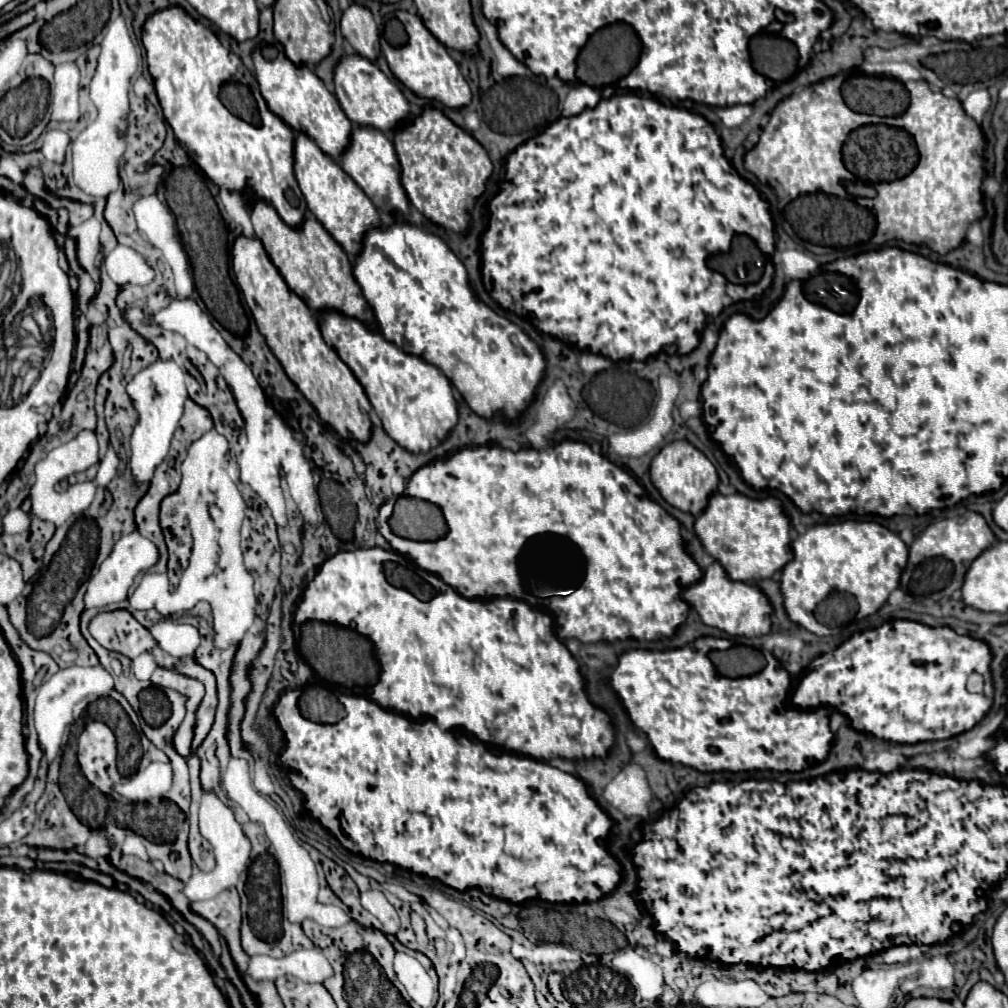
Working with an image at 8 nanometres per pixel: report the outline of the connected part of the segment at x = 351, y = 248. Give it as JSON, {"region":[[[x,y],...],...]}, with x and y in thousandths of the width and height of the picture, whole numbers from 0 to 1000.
{"region":[[[301,131],[293,133],[291,169],[293,169],[293,177],[297,181],[297,187],[303,194],[305,206],[311,210],[311,214],[338,242],[338,246],[342,250],[354,252],[354,244],[358,244],[358,232],[362,232],[362,228],[366,228],[366,224],[370,224],[370,220],[376,220],[370,200],[350,181],[350,177],[346,177],[346,173],[342,173],[342,169],[338,169],[338,163],[332,157],[324,155]]]}

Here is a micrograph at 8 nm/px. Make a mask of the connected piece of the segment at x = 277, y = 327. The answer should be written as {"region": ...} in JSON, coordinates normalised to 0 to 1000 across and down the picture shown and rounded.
{"region":[[[235,234],[229,252],[231,270],[243,294],[243,300],[267,345],[283,365],[287,377],[314,405],[316,413],[336,433],[364,438],[368,427],[368,401],[362,393],[360,383],[354,379],[344,361],[334,353],[334,349],[320,337],[314,315],[309,312],[305,302],[285,286],[277,268],[271,264],[267,252],[263,250],[259,238],[253,234]]]}

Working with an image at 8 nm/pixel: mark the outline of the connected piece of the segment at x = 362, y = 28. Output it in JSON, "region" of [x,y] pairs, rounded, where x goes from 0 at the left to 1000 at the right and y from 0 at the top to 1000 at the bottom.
{"region":[[[348,2],[338,16],[338,34],[346,40],[350,50],[364,60],[374,60],[376,48],[376,30],[370,20],[370,14],[364,6]]]}

